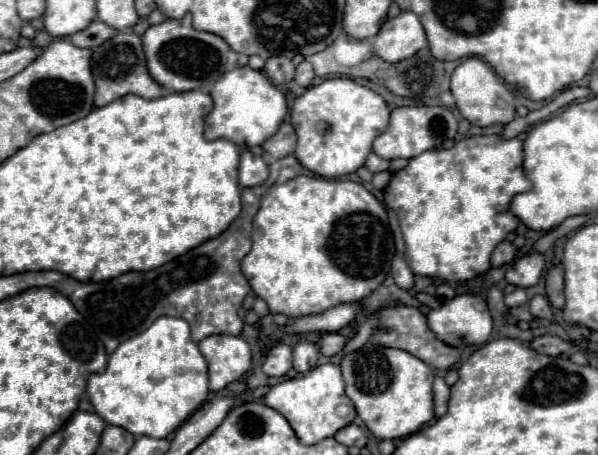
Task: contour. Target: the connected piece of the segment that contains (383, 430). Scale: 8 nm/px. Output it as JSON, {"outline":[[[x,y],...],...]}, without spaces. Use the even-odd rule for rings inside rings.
{"outline":[[[367,345],[341,357],[345,393],[353,401],[357,415],[379,439],[399,439],[415,433],[433,415],[433,371],[427,363],[403,349]]]}

